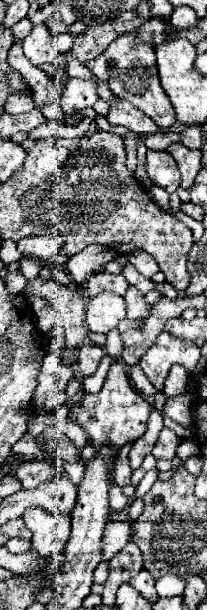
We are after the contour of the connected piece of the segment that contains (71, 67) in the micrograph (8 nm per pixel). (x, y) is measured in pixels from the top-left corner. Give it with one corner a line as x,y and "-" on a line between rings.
68,54
66,56
66,64
68,64
68,76
70,78
84,78
84,80
96,80
96,76
84,66
84,64
80,64
78,60
74,62
74,58

